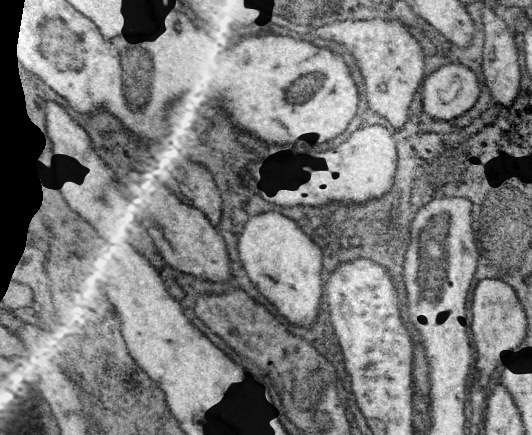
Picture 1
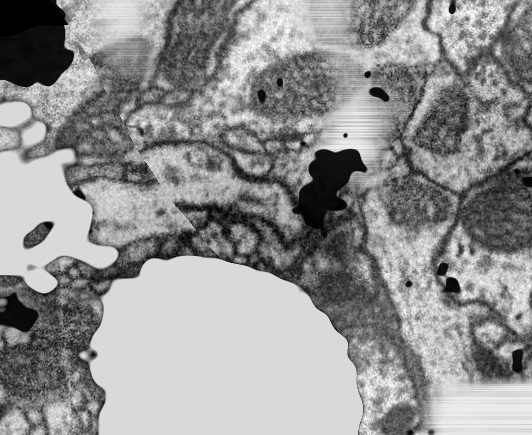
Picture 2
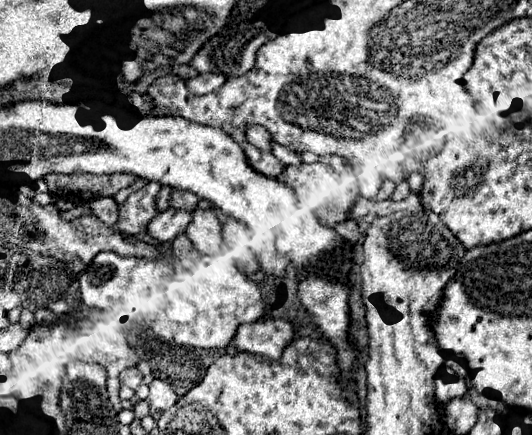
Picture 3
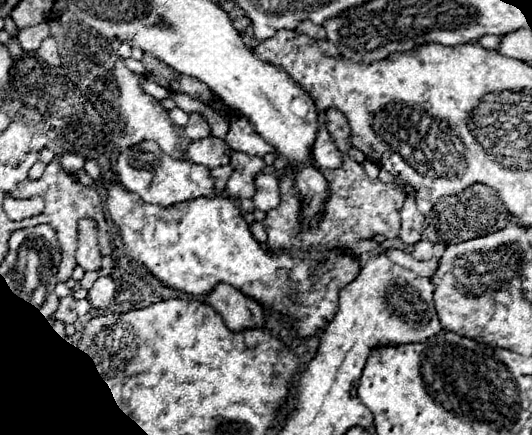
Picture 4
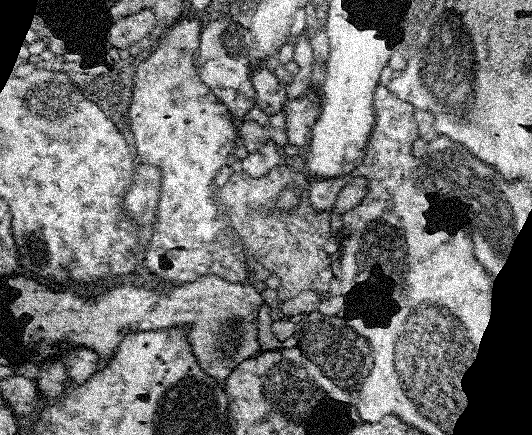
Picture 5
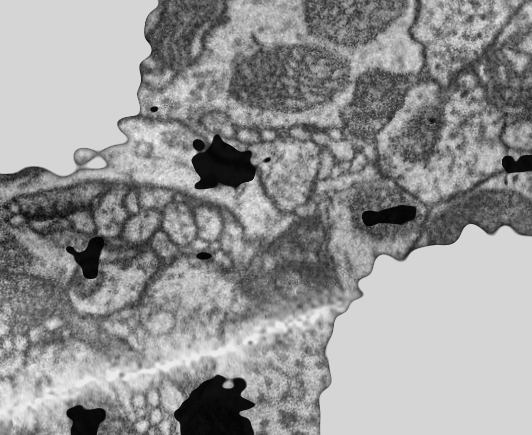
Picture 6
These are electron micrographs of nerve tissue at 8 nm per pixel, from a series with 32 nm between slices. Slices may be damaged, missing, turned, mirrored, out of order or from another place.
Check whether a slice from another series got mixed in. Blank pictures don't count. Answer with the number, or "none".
1

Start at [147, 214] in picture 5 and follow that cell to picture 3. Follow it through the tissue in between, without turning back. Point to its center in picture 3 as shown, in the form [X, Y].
[264, 338]

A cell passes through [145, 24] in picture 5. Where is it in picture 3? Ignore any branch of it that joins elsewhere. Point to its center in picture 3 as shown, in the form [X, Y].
[134, 379]

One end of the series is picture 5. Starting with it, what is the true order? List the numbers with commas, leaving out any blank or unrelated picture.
5, 4, 2, 6, 3

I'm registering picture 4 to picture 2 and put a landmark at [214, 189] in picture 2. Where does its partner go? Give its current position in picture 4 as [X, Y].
[286, 139]

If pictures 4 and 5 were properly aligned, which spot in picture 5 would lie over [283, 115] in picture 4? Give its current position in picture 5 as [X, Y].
[337, 142]

